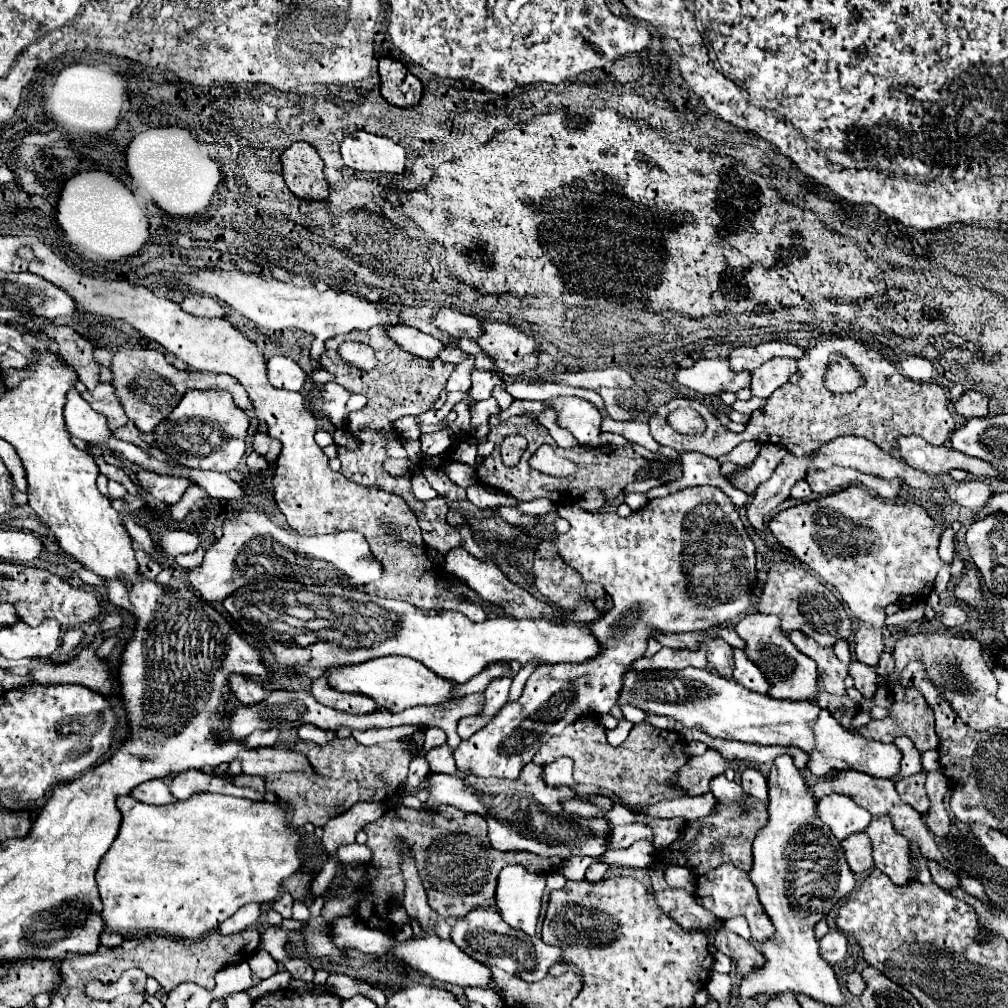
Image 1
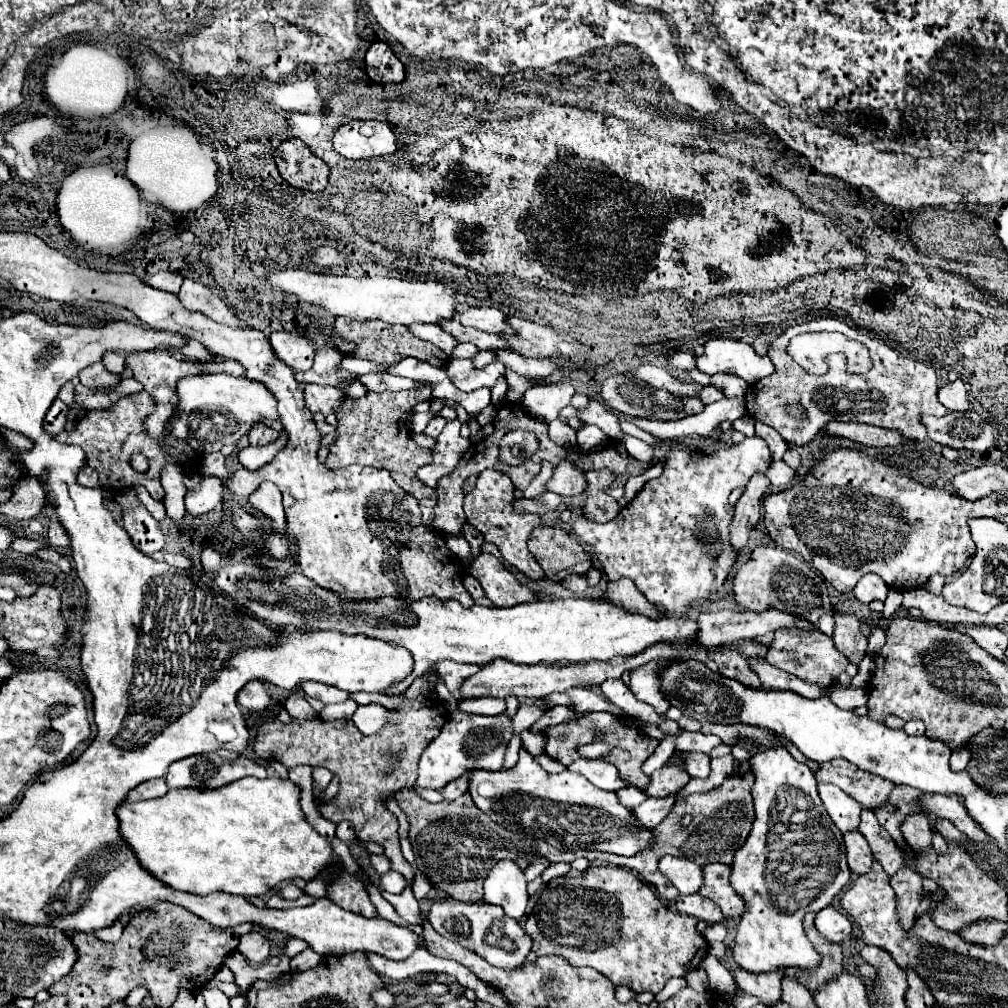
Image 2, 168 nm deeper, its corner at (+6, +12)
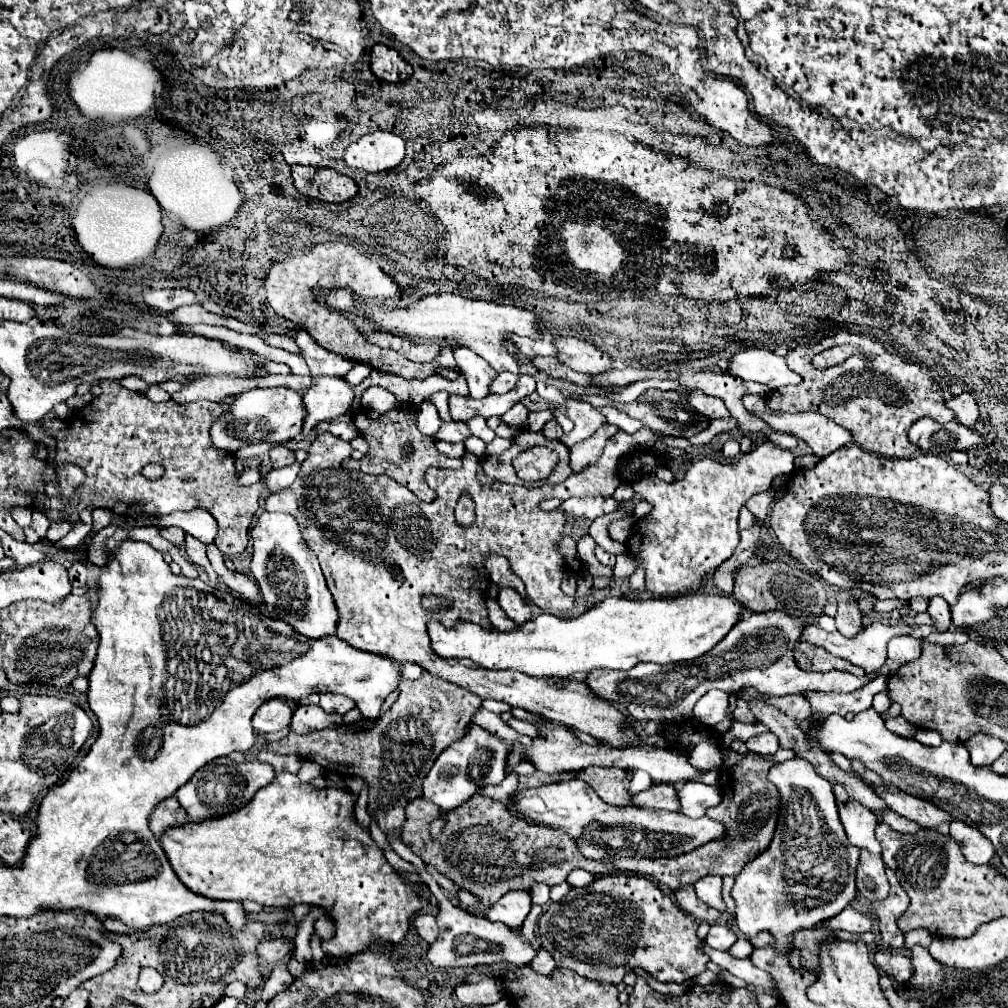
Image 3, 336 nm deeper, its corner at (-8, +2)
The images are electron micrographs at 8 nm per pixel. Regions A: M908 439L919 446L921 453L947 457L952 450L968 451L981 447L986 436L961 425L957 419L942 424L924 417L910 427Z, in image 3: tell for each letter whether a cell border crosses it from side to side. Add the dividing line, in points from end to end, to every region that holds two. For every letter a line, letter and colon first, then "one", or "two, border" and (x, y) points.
A: one

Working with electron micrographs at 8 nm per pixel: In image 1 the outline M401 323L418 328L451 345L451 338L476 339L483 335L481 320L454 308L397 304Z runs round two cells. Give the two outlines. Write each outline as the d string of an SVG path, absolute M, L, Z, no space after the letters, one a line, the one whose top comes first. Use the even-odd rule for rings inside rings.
M397 304L397 309L399 309L401 323L416 327L418 330L434 336L434 338L442 341L444 345L452 344L449 334L441 332L431 323L431 317L435 313L435 307L428 304L424 304L424 306Z
M448 306L437 307L431 323L441 332L448 333L450 338L476 339L483 335L481 320Z

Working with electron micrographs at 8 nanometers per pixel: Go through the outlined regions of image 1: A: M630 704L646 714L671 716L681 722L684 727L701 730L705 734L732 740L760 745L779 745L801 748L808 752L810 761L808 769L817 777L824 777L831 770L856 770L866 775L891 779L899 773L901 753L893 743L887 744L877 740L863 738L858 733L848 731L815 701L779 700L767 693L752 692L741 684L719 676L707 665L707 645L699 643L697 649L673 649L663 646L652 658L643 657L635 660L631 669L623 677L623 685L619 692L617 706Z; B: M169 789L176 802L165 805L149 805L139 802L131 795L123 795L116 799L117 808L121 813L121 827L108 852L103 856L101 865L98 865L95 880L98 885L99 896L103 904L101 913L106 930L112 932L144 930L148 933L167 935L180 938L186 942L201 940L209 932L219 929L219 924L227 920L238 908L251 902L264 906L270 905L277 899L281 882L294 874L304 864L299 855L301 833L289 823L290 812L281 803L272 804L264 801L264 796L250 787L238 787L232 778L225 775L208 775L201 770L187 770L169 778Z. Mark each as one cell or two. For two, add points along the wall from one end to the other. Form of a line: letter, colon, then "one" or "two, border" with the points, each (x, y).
A: two, border (707, 668), (690, 665), (677, 670), (631, 669)
B: two, border (176, 801), (186, 799), (195, 792), (217, 792), (263, 801)

